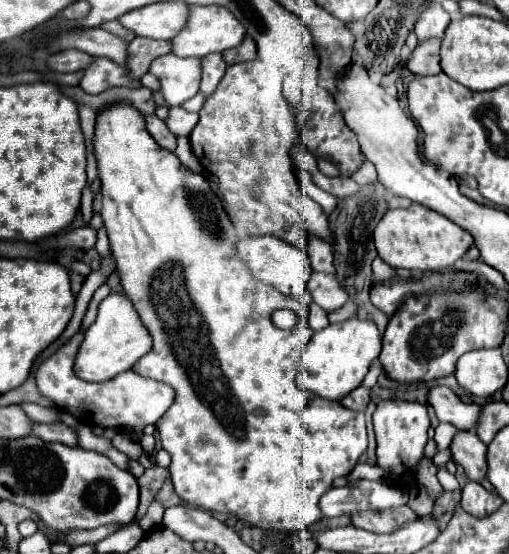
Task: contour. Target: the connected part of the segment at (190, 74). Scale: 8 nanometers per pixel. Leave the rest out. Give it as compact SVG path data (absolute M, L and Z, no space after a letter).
M175 53L157 57L149 69L161 81L161 93L169 107L181 105L189 97L197 95L201 81L201 59L181 59Z

